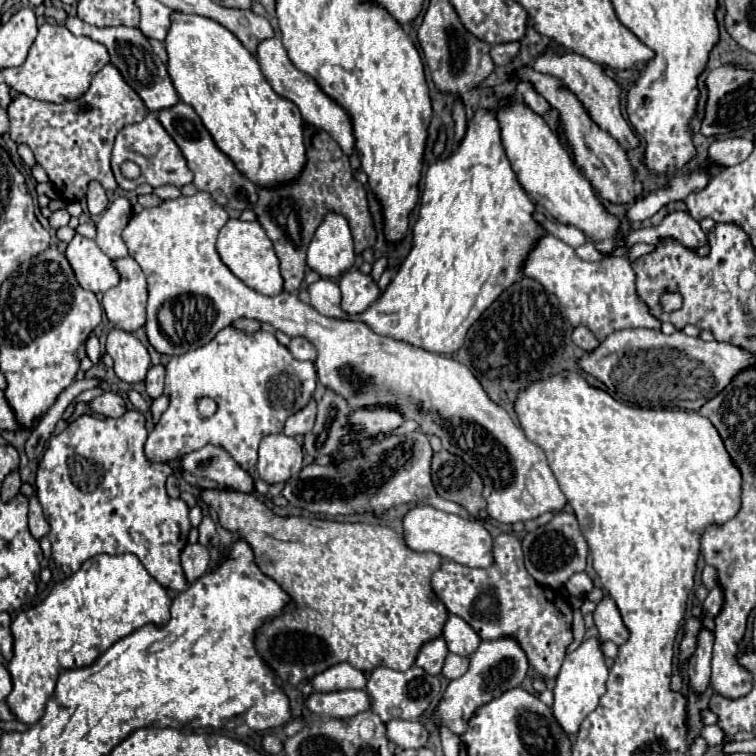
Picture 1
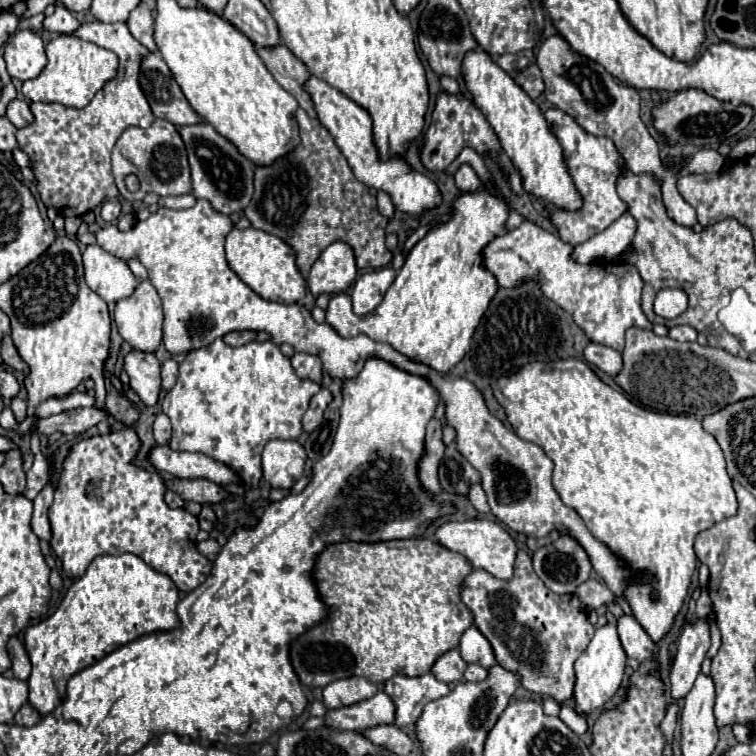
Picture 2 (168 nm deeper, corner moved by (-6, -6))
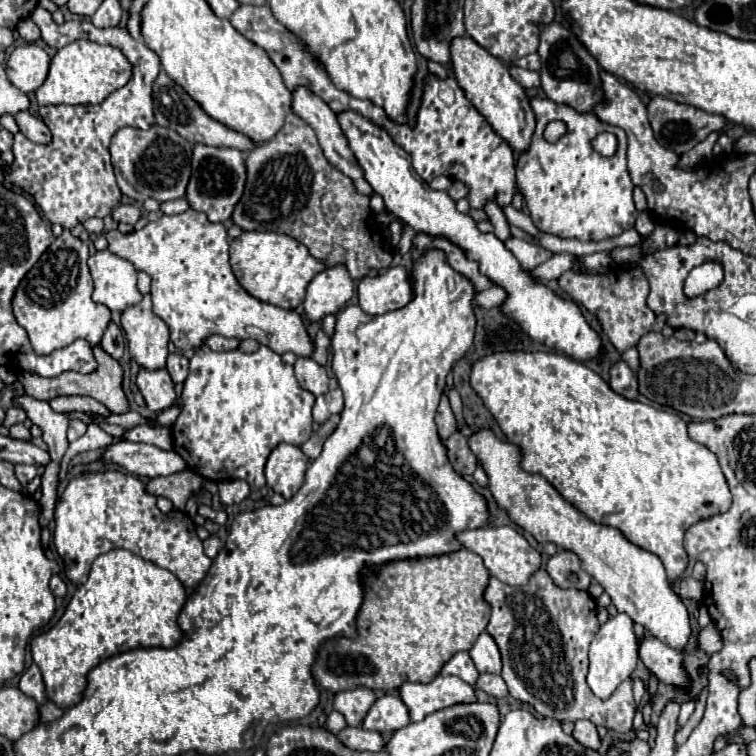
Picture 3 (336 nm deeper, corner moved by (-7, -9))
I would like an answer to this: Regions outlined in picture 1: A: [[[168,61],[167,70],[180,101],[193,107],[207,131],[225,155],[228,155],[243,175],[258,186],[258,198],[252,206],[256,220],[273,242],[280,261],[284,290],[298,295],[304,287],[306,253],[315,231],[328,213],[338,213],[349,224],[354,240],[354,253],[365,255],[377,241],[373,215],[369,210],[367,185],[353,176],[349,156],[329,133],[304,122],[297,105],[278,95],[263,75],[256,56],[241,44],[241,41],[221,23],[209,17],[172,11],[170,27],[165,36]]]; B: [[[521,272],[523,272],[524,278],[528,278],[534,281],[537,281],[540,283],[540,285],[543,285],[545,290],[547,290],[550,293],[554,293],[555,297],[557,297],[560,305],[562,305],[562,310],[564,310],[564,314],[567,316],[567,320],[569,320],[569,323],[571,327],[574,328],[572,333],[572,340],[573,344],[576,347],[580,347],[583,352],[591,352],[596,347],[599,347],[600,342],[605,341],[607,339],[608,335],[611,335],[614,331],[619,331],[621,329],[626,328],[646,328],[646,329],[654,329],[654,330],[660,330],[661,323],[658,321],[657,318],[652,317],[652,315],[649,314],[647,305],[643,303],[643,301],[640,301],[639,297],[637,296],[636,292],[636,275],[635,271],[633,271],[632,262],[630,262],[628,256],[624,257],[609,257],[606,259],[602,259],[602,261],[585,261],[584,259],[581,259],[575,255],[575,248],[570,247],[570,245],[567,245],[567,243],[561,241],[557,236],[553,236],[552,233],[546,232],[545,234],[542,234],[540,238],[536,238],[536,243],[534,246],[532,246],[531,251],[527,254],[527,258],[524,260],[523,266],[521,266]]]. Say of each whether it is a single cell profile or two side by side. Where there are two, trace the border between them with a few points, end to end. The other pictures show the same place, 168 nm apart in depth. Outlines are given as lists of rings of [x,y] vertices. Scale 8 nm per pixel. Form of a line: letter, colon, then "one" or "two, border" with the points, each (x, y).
A: two, border (304, 122), (302, 133), (305, 153), (299, 172), (283, 181), (258, 186)
B: two, border (574, 328), (580, 325), (584, 326), (599, 342)

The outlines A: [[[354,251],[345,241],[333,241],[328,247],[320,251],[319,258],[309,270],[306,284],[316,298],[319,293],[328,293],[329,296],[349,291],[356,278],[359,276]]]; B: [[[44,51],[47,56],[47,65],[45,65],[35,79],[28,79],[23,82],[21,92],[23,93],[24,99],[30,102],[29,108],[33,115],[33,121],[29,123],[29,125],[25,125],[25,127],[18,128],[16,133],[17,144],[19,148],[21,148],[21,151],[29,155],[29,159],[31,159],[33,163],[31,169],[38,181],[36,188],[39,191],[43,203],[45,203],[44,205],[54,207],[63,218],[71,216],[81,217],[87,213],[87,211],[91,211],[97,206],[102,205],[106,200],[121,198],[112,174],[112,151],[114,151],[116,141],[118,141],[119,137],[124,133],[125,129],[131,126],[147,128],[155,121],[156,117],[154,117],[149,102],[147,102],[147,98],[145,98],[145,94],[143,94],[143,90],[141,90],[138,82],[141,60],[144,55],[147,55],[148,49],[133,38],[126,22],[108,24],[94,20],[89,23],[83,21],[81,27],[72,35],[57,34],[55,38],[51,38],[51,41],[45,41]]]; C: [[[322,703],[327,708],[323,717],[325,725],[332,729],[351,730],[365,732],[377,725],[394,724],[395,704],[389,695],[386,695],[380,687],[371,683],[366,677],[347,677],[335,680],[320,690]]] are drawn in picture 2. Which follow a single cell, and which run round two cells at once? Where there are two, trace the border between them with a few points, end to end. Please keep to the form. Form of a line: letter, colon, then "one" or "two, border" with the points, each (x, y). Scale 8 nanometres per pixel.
A: one
B: two, border (72, 35), (110, 50), (117, 57), (116, 72), (83, 108), (58, 102), (30, 102)
C: two, border (379, 688), (369, 698), (327, 710)

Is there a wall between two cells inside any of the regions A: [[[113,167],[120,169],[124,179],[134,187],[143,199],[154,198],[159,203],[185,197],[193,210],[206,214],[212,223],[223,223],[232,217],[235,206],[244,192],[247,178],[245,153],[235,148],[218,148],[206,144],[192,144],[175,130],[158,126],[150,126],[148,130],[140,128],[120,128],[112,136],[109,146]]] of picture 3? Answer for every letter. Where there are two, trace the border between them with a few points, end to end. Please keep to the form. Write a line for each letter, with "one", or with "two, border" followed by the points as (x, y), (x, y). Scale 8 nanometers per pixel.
A: two, border (194, 144), (192, 146), (190, 174), (184, 192), (185, 196)

